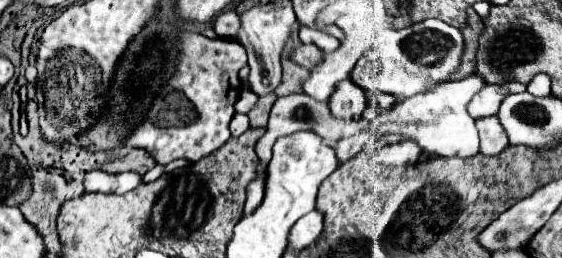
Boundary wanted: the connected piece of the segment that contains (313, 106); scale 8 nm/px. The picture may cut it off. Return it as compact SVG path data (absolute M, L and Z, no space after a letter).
M292 94L292 96L284 96L284 98L278 98L272 106L272 112L270 112L270 120L268 120L268 130L266 134L262 136L262 140L256 142L256 154L258 154L258 160L260 160L260 166L258 166L258 176L248 184L246 188L246 208L244 212L252 212L262 196L264 196L264 178L266 178L266 166L268 166L268 160L272 156L272 144L276 142L276 138L280 136L286 136L286 134L294 134L294 132L300 132L300 130L310 130L310 132L316 132L324 142L332 144L332 142L338 142L342 138L348 138L348 136L354 136L362 130L368 128L370 124L370 114L364 114L360 116L360 120L336 120L328 108L328 104L324 102L318 102L310 96L304 96L304 94Z

